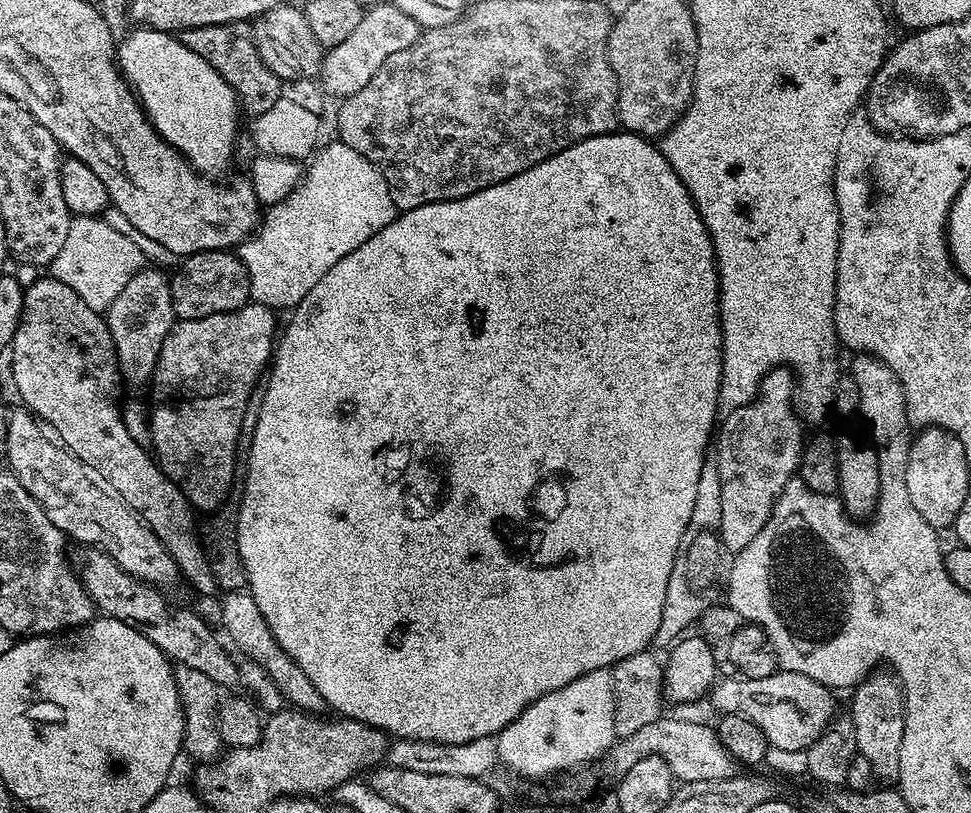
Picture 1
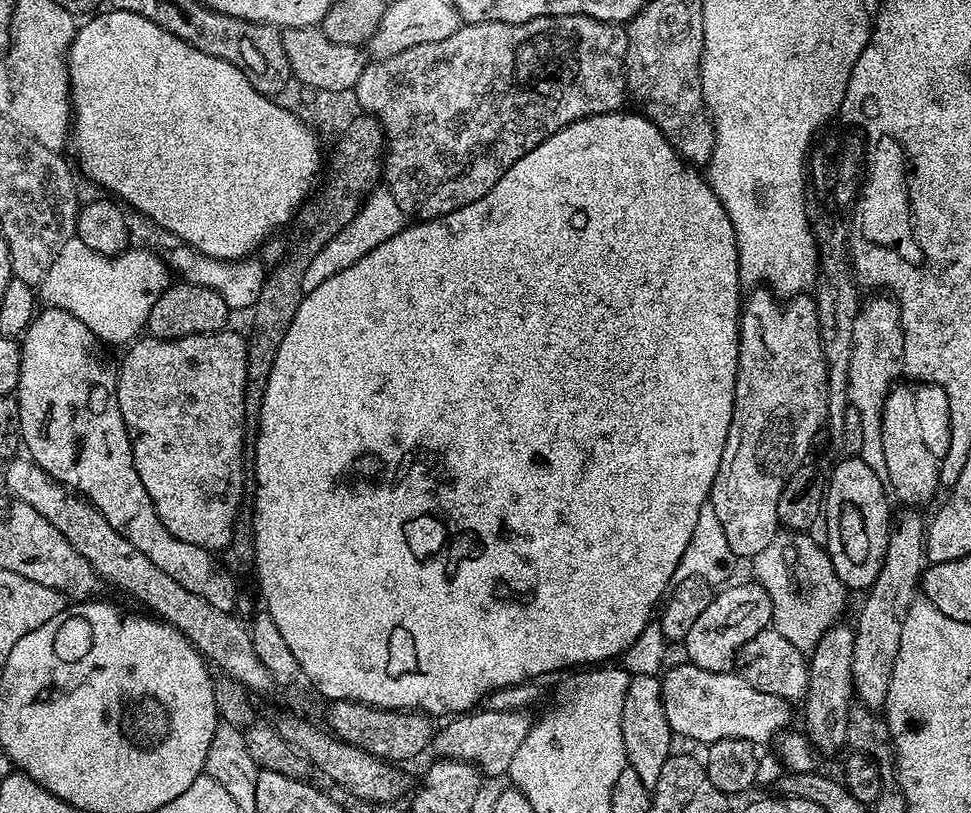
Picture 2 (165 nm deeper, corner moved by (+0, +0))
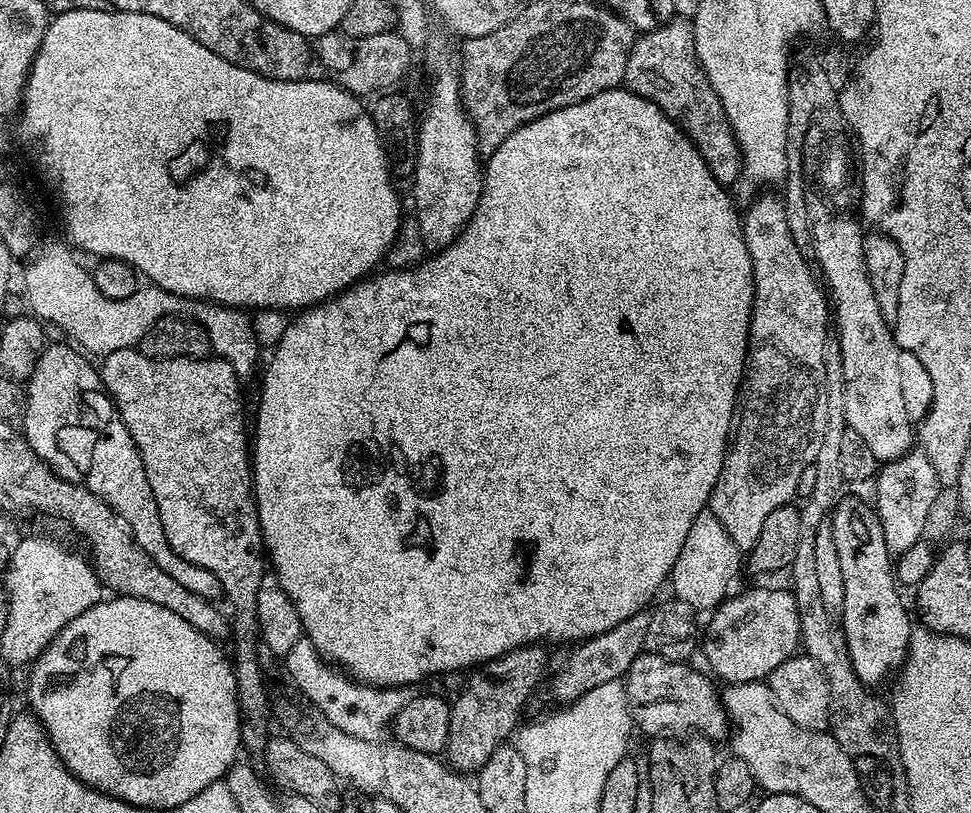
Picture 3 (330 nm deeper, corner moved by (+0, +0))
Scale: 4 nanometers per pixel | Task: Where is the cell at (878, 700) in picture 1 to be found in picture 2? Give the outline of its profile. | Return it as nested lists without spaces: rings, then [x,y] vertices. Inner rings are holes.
[[[904,510],[900,521],[888,533],[888,549],[884,555],[884,565],[880,567],[878,578],[872,587],[867,589],[868,601],[860,608],[860,617],[854,623],[854,662],[852,663],[852,687],[857,701],[868,708],[883,709],[888,703],[888,684],[892,680],[894,662],[898,658],[898,646],[904,629],[904,619],[908,607],[918,596],[918,585],[921,583],[926,567],[926,520],[919,516],[919,511]]]

